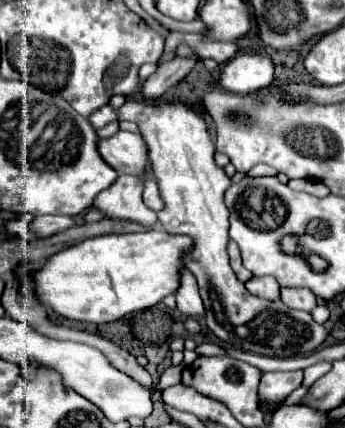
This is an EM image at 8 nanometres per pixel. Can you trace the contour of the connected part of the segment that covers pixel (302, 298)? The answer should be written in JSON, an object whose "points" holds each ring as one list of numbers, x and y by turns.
{"points":[[280,289,282,293,282,301,290,307,290,309,300,309,310,313,316,307,316,297,310,295,310,289]]}

